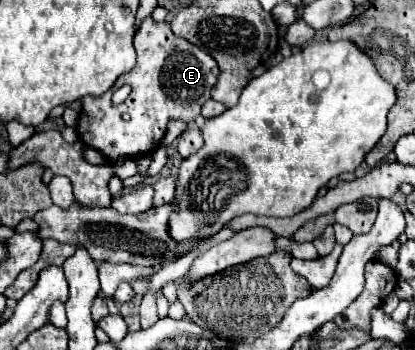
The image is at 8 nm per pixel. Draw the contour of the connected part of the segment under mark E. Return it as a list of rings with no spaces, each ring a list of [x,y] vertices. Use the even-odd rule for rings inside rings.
[[[146,16],[140,22],[134,36],[134,48],[138,62],[130,72],[122,74],[106,94],[82,98],[82,112],[76,128],[78,136],[86,146],[102,152],[110,164],[120,158],[152,154],[160,146],[172,120],[182,120],[186,124],[194,122],[196,116],[200,116],[204,102],[210,100],[210,88],[216,84],[220,72],[210,54],[188,40],[178,38],[170,30],[170,22],[156,22],[152,16]],[[124,84],[132,86],[132,92],[122,106],[114,108],[110,98]]]

